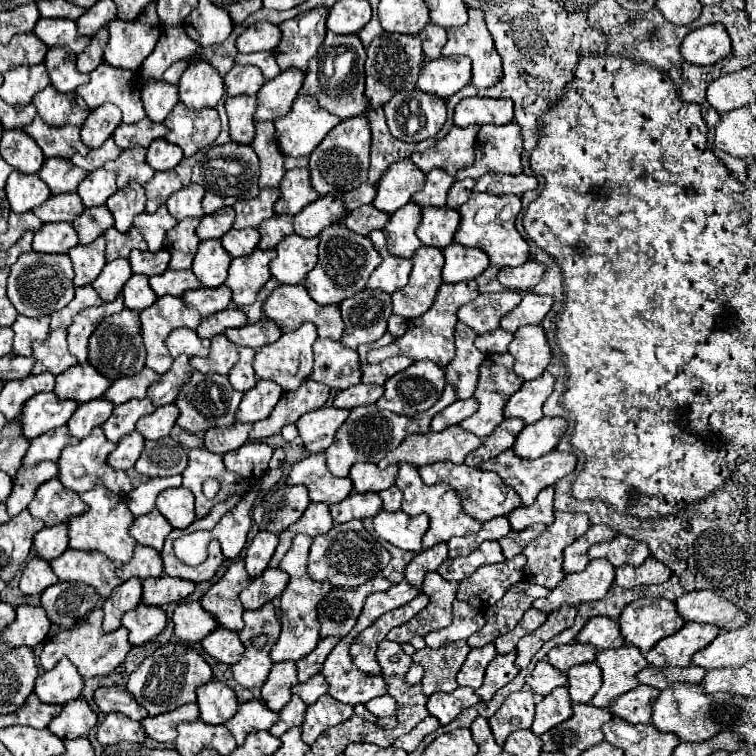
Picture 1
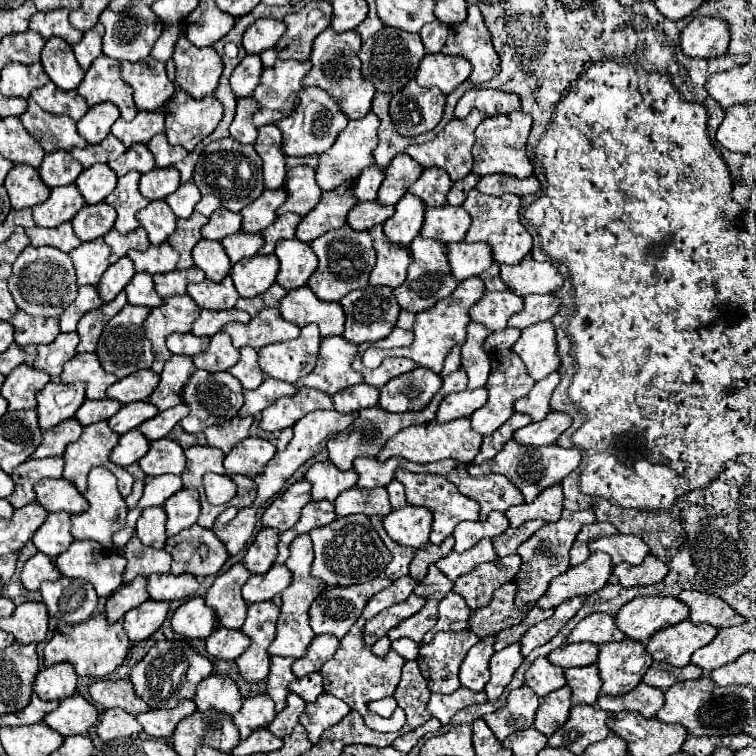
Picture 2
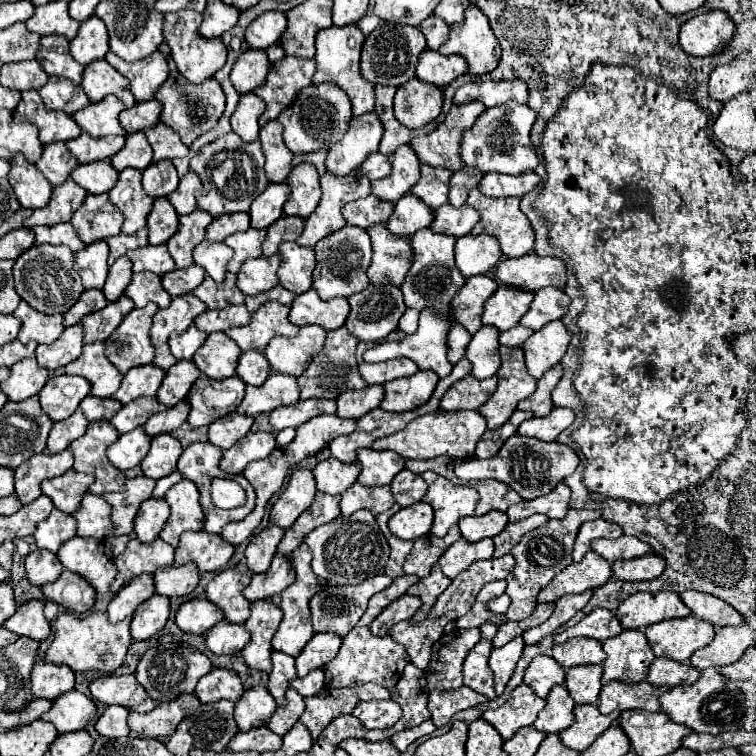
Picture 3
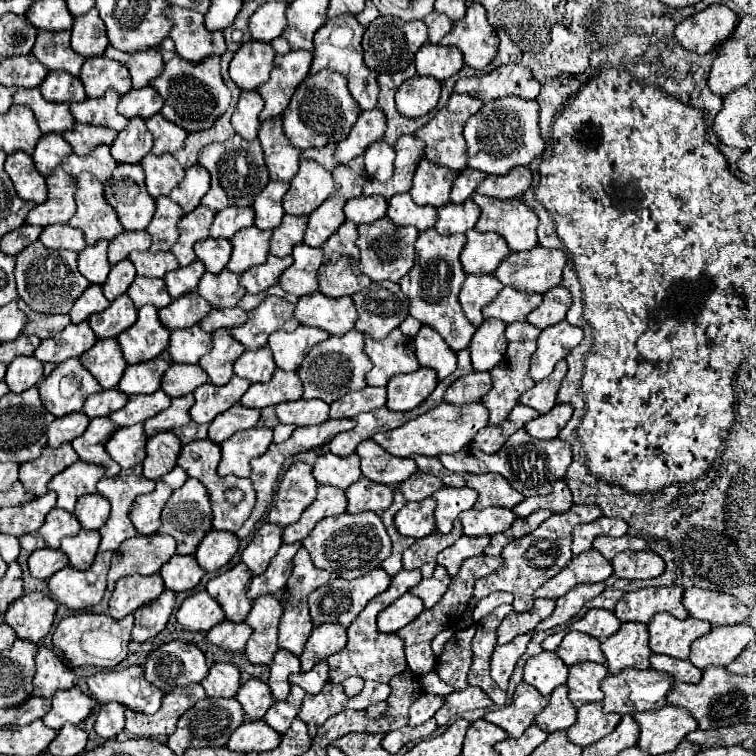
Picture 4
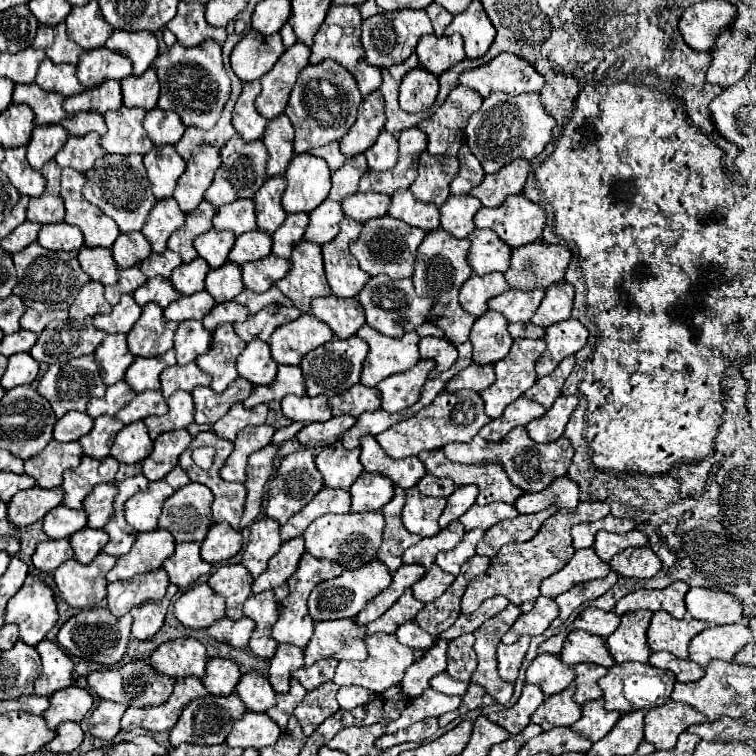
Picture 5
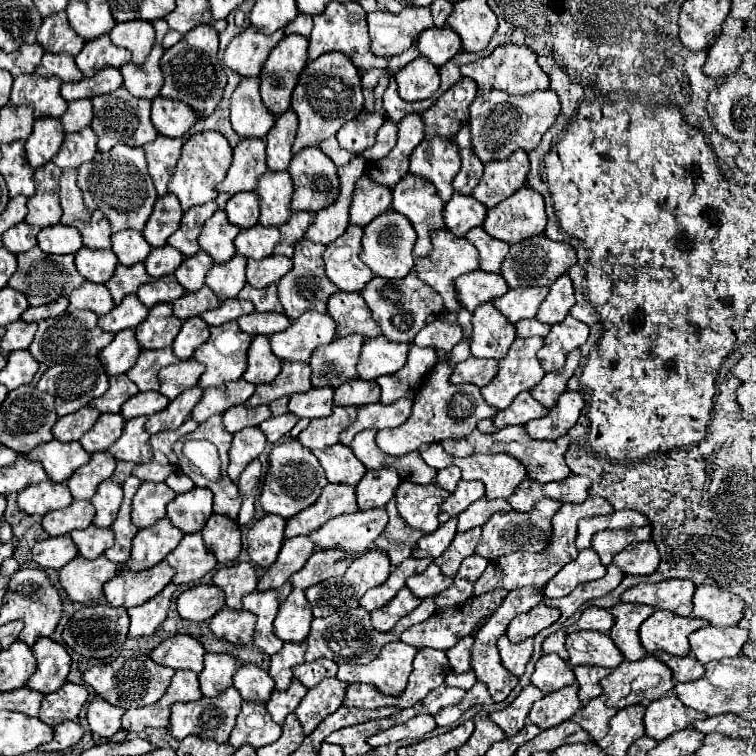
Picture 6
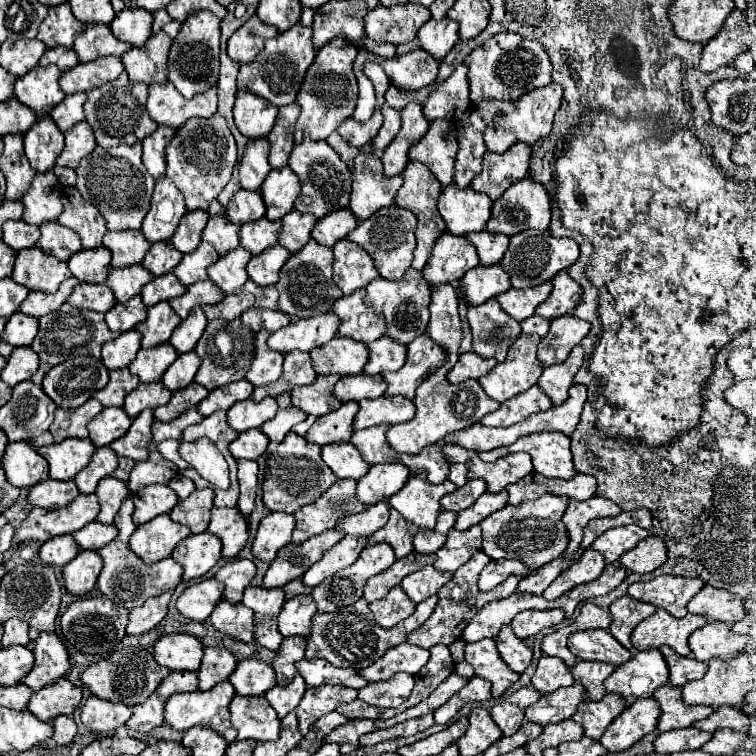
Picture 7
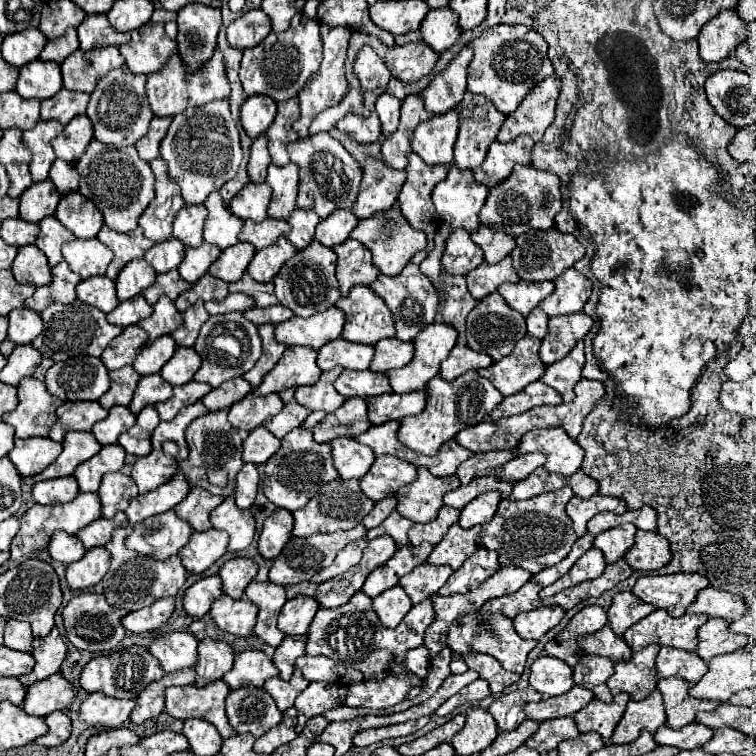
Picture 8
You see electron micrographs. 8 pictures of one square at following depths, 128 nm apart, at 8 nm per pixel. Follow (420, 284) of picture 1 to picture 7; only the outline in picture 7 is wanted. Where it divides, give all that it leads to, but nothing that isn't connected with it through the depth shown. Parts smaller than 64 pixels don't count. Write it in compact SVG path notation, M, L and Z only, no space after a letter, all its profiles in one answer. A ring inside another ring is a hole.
M444 234L436 240L432 256L424 268L424 278L430 286L438 286L440 282L460 280L468 270L480 264L478 252L464 236Z

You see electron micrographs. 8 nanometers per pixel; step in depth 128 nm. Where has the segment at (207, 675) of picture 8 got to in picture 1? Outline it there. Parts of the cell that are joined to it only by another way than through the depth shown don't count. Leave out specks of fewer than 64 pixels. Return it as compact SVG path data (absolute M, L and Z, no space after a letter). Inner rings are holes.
M218 680L206 682L196 690L196 694L198 694L200 718L206 724L224 724L238 710L236 694L224 682L218 682Z

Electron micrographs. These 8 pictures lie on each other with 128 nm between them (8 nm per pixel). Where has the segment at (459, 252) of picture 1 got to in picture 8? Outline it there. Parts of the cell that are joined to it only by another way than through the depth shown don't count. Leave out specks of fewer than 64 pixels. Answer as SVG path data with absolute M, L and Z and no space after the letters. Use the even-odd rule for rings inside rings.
M480 226L476 228L472 234L470 234L472 242L476 242L476 246L482 248L484 252L484 260L488 264L496 264L500 262L502 258L506 258L512 250L514 250L514 238L500 232L500 230L494 230L490 226Z

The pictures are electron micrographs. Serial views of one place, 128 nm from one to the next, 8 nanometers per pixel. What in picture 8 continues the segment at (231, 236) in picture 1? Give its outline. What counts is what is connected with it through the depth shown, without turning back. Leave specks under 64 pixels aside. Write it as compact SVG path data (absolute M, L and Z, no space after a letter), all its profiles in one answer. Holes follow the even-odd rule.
M266 218L262 222L244 220L244 228L240 232L240 242L250 242L256 246L256 250L266 248L274 244L280 236L286 236L290 232L290 224L286 220L274 220Z

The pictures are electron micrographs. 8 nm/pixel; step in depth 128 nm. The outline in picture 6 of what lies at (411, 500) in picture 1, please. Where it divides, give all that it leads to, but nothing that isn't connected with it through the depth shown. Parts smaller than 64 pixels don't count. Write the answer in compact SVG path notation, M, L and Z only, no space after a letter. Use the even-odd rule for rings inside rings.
M462 480L456 490L442 502L440 506L440 522L444 524L448 518L458 516L460 512L464 512L472 502L476 502L478 498L484 496L484 484L482 482L466 482Z

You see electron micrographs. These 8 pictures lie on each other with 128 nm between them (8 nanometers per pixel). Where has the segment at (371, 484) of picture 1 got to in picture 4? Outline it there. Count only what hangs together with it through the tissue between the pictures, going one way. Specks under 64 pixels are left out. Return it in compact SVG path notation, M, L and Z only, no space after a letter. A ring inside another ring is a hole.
M364 440L356 448L356 452L362 460L362 474L380 484L396 486L418 472L418 466L412 458L396 458L388 454L382 446L378 446L374 440Z

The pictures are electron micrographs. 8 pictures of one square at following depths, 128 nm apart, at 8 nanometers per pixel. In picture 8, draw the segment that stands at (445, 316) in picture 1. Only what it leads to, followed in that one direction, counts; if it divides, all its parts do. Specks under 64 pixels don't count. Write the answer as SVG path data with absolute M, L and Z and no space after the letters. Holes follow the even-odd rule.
M504 258L498 264L486 264L482 262L478 268L474 268L468 276L468 290L476 300L486 298L492 294L500 284L504 282L518 282L518 274L512 268L512 258Z

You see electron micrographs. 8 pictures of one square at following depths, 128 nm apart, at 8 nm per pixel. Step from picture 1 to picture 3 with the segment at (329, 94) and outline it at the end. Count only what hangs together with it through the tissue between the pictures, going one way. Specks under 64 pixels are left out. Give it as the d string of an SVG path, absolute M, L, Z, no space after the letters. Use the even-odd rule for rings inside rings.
M354 24L350 26L330 26L316 34L316 72L312 76L314 84L334 82L346 90L354 116L374 110L374 84L368 82L360 72L360 50L364 44L364 34Z

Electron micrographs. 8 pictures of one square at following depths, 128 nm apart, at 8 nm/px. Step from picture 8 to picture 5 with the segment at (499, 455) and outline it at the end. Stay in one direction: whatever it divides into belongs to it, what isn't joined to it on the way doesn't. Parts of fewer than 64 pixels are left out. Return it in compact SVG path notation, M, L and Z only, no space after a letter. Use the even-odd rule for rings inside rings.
M426 474L422 482L418 482L418 488L422 494L428 494L428 496L450 496L456 490L450 478L436 478L432 474Z

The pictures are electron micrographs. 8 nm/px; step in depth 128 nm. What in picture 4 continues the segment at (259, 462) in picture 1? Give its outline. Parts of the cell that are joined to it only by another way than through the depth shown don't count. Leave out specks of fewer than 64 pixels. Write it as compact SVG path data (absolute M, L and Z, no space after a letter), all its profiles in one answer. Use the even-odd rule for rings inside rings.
M250 428L236 432L222 444L220 476L250 478L250 460L260 456L272 444L272 428Z

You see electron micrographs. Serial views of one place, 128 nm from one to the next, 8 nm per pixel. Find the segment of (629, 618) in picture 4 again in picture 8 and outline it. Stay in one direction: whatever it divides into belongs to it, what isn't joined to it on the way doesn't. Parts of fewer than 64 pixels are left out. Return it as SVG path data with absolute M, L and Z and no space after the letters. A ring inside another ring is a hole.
M694 572L640 576L632 592L656 608L664 608L670 616L682 616L696 600L696 594L708 586L708 578Z

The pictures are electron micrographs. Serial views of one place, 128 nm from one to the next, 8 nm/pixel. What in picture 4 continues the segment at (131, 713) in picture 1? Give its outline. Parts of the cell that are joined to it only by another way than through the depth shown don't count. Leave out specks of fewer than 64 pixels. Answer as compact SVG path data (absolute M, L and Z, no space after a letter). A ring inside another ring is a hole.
M130 666L124 670L102 670L86 678L90 692L102 704L120 702L136 712L152 714L160 708L164 692L144 678L142 666Z

